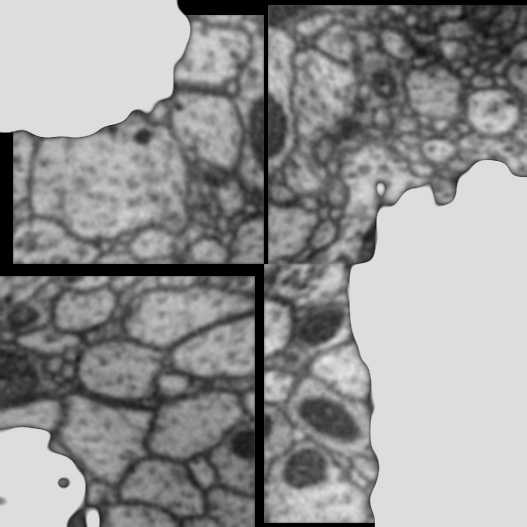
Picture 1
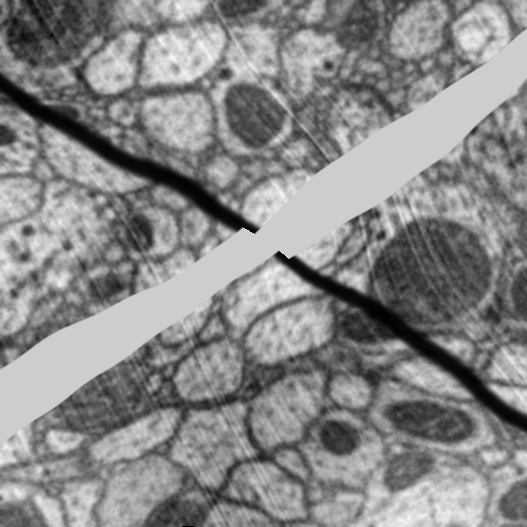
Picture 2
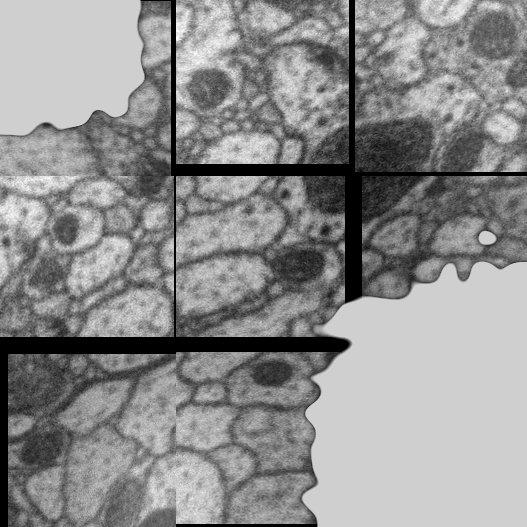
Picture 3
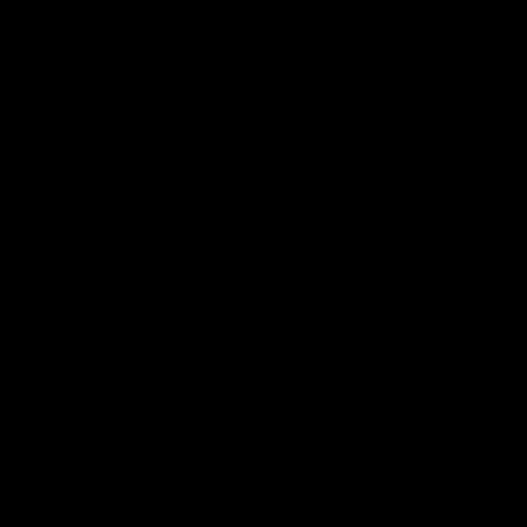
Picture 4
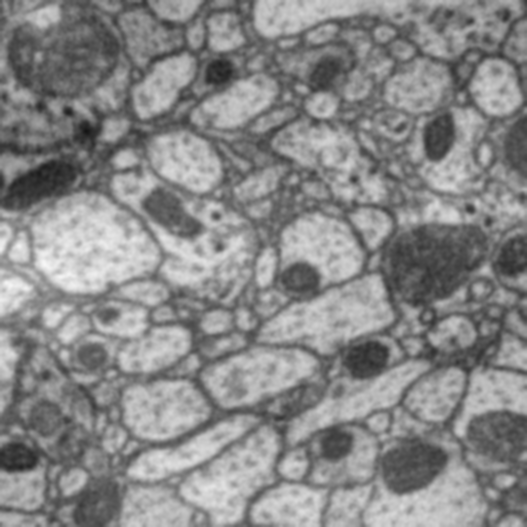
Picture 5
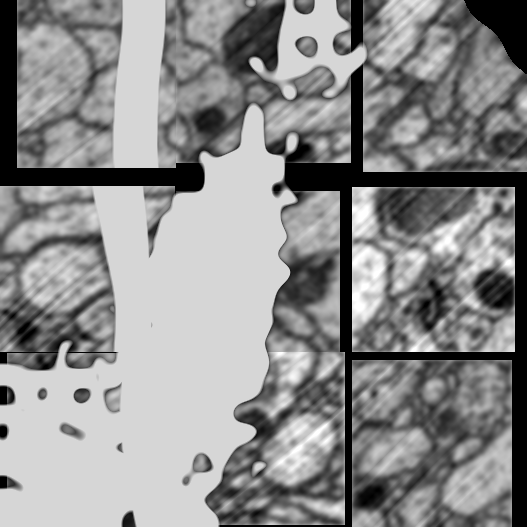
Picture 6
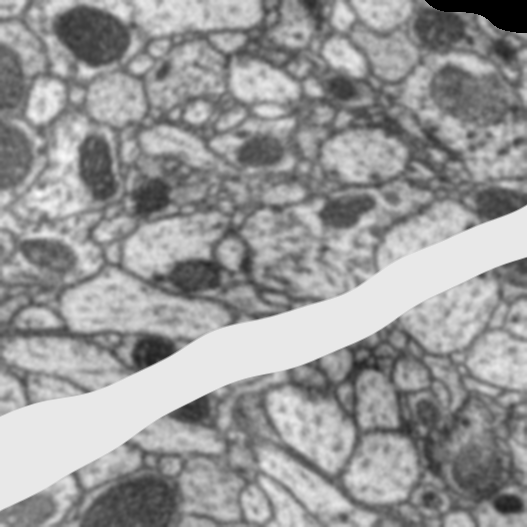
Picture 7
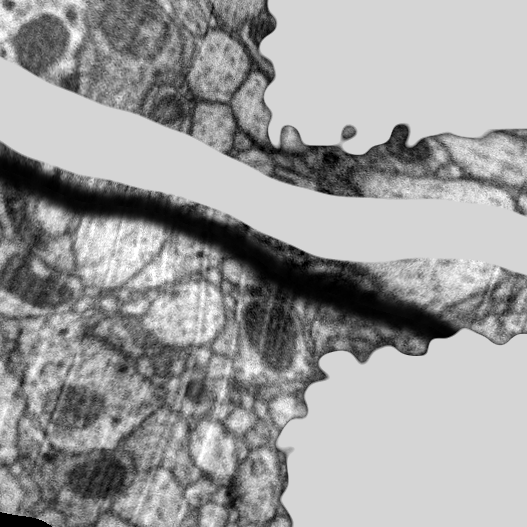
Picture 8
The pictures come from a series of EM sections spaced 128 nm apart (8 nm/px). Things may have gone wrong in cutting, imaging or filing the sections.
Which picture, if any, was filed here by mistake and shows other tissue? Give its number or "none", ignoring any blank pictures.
none

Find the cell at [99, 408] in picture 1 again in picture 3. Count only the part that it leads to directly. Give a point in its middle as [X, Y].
[166, 396]

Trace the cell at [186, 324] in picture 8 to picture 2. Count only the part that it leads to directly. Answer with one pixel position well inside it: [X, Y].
[186, 121]

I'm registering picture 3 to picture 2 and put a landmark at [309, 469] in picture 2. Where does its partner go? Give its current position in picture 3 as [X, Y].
[227, 402]

